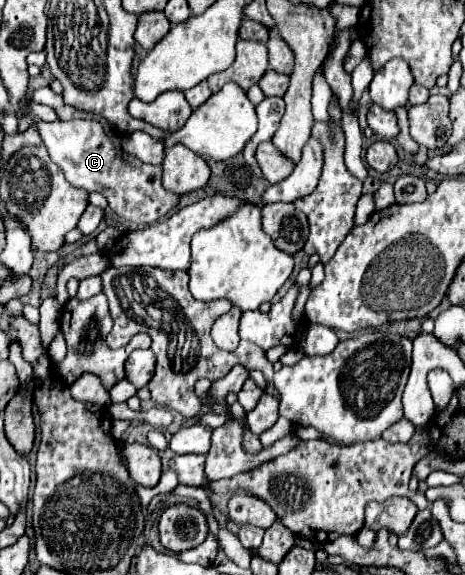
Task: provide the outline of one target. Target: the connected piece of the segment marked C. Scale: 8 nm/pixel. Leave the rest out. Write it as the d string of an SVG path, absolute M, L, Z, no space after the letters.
M71 119L71 121L41 121L31 123L49 151L49 157L65 173L67 181L85 191L99 191L107 197L109 207L125 221L135 225L149 225L167 215L171 207L177 205L179 197L161 185L161 167L141 163L133 155L123 155L117 151L103 127L95 119Z

